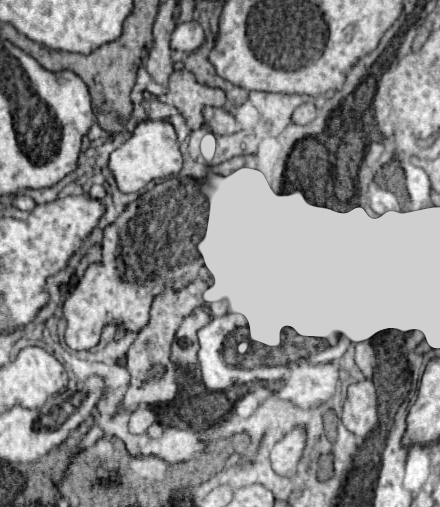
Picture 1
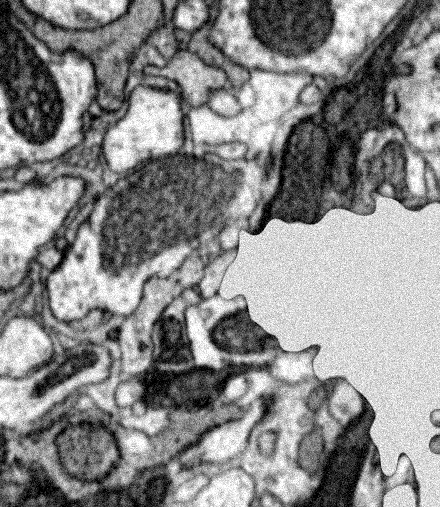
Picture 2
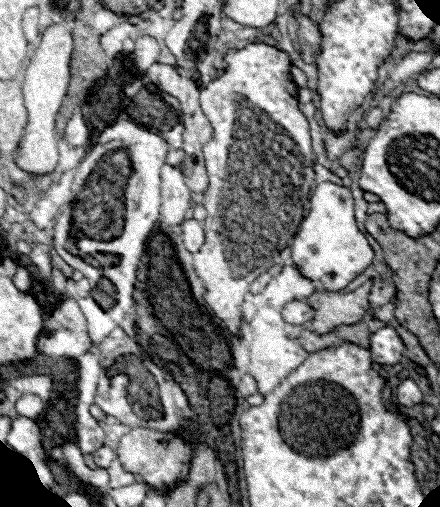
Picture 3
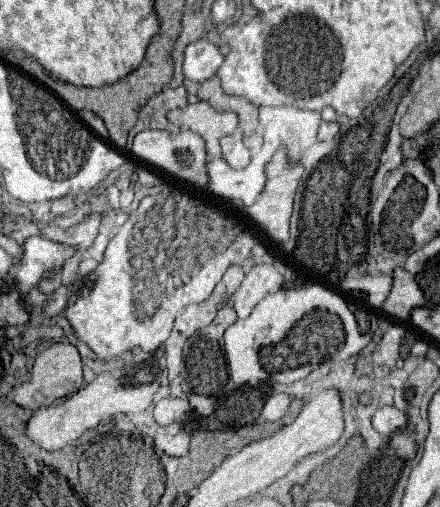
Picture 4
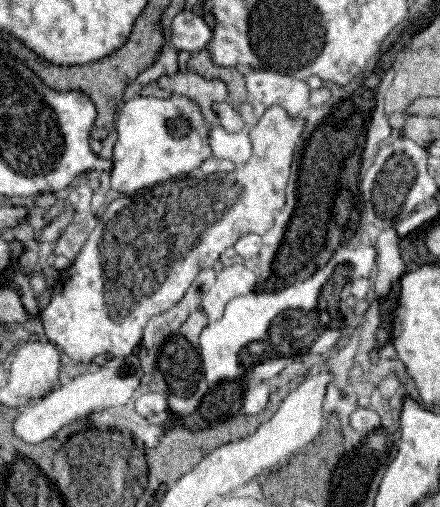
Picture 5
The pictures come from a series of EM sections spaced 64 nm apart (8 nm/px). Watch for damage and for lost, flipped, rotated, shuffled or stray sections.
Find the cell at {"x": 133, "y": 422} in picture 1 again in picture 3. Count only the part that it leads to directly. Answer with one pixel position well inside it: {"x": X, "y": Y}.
{"x": 145, "y": 54}

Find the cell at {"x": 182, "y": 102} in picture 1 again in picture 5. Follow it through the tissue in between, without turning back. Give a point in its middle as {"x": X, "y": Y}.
{"x": 205, "y": 93}

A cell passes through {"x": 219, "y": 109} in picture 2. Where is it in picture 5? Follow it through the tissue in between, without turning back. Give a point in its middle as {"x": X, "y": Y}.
{"x": 233, "y": 122}

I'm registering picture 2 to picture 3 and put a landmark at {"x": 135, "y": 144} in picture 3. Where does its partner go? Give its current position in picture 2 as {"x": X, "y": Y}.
{"x": 208, "y": 335}

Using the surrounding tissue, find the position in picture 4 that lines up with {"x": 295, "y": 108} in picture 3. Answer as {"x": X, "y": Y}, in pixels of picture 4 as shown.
{"x": 107, "y": 264}

